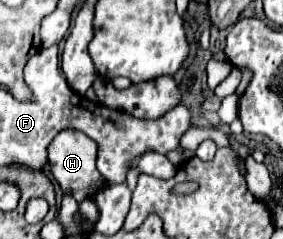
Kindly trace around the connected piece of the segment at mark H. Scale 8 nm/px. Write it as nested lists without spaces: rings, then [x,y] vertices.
[[[62,130],[48,146],[48,162],[50,162],[50,172],[54,180],[60,184],[62,192],[74,196],[76,202],[92,198],[106,184],[104,176],[100,176],[96,168],[96,142],[88,138],[84,132]]]

